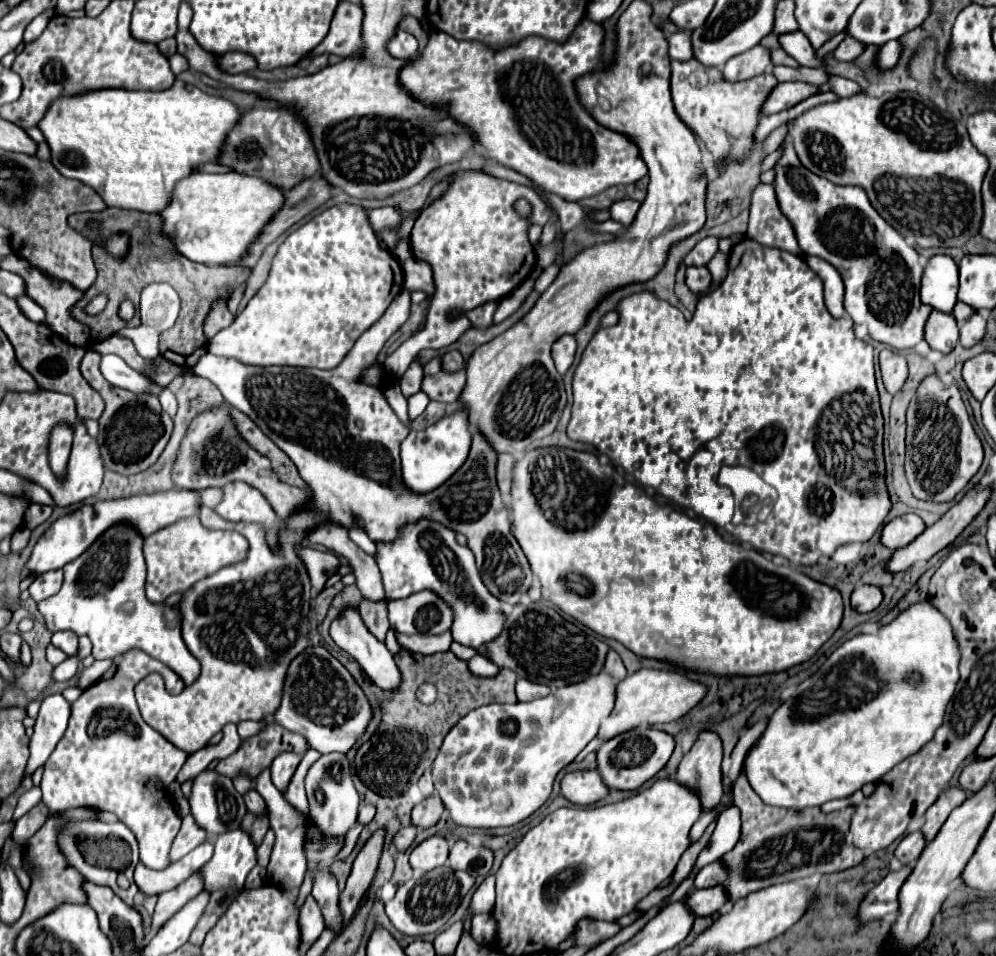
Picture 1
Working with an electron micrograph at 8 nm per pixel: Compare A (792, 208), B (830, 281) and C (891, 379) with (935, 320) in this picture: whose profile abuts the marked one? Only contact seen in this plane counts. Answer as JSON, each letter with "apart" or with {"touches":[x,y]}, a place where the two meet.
{"A":{"touches":[926,322]},"B":"apart","C":"apart"}

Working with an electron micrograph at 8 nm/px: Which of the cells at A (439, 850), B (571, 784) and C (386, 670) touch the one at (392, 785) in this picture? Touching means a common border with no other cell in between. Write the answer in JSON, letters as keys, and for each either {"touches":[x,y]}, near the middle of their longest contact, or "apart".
{"A":"apart","B":"apart","C":{"touches":[380,686]}}

